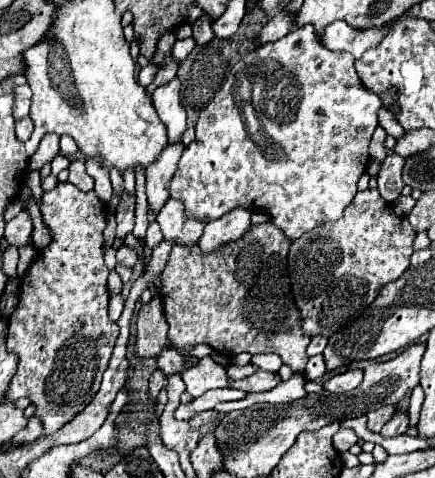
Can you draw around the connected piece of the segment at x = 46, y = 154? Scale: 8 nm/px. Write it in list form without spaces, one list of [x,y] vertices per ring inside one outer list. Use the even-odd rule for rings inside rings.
[[[47,134],[47,136],[41,140],[39,150],[37,150],[35,156],[31,158],[29,168],[39,170],[45,162],[51,162],[57,154],[59,154],[59,136],[57,136],[57,134]]]

